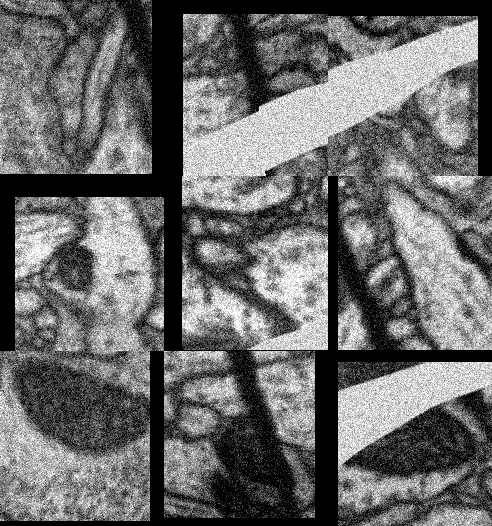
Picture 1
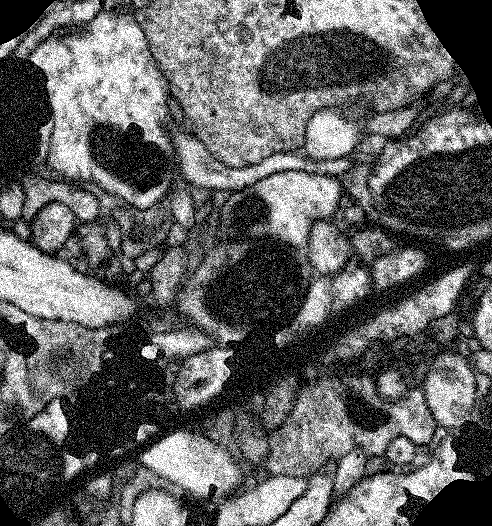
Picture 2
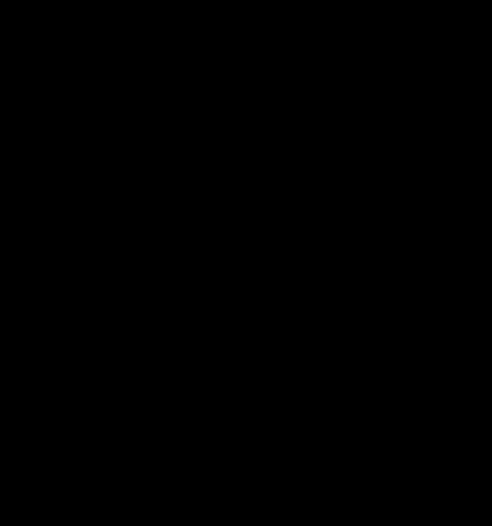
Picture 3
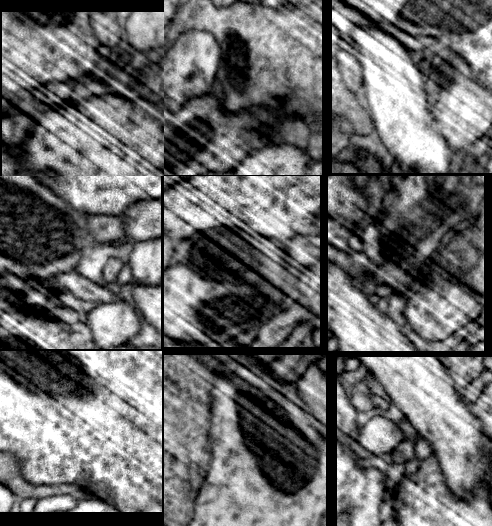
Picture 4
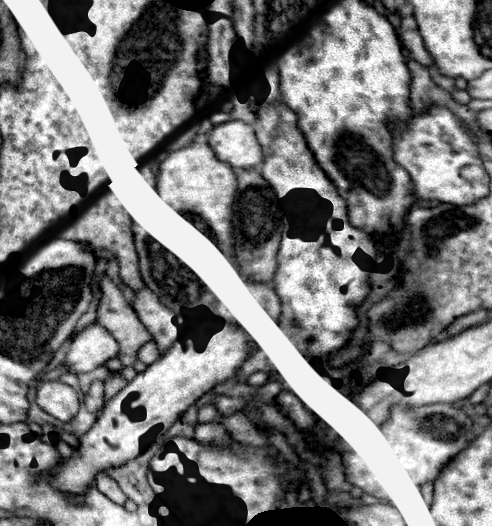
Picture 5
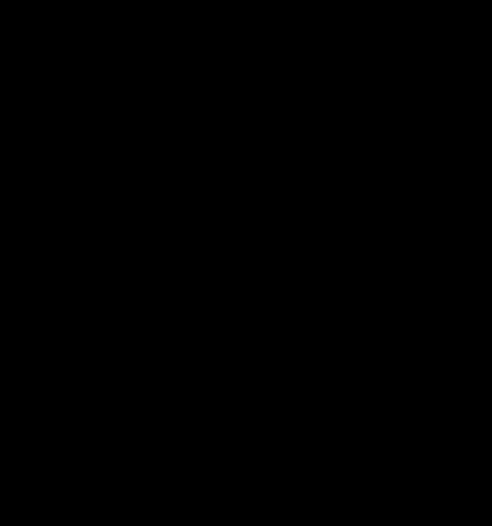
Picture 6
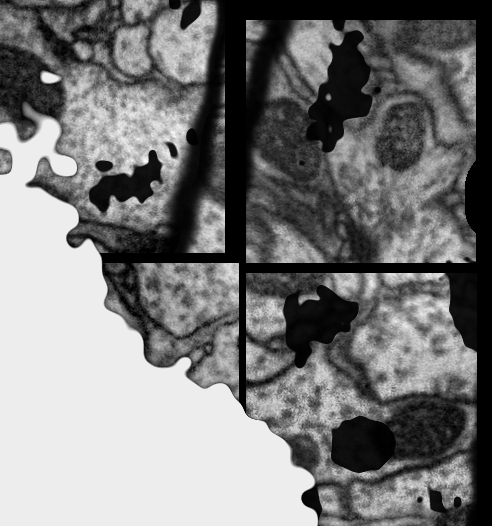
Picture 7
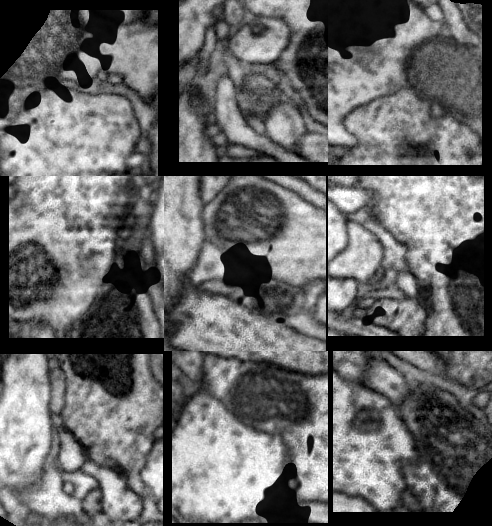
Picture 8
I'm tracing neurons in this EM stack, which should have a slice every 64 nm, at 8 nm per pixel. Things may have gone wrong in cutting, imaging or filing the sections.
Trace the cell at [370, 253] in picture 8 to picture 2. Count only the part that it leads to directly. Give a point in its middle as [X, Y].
[329, 135]

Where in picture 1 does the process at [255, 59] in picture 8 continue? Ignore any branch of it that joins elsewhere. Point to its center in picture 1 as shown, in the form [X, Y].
[384, 287]

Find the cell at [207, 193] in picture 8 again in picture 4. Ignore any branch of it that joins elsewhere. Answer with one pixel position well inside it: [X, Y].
[273, 333]

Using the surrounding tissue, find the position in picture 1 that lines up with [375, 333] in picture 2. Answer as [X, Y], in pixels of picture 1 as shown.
[221, 84]

